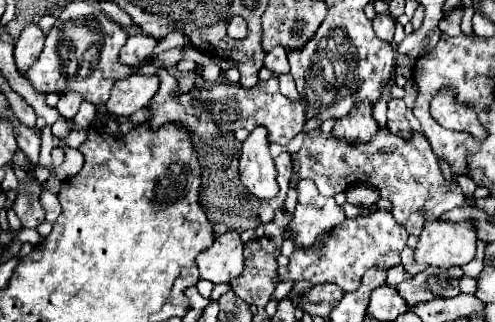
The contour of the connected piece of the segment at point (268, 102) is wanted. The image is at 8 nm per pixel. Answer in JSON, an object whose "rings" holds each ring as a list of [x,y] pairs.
{"rings":[[[158,71],[160,77],[160,89],[150,101],[150,113],[152,121],[148,123],[152,129],[160,127],[162,123],[176,121],[184,127],[190,127],[190,133],[198,137],[212,139],[218,133],[236,131],[238,127],[246,127],[252,131],[256,125],[264,125],[268,129],[268,139],[280,145],[288,145],[304,127],[306,115],[298,101],[286,99],[278,89],[278,79],[272,81],[260,81],[256,87],[244,89],[230,83],[214,83],[212,89],[192,89],[184,95],[176,93],[176,79],[166,71]]]}

